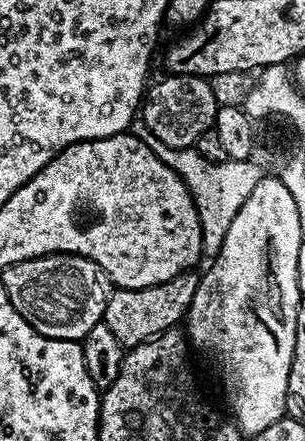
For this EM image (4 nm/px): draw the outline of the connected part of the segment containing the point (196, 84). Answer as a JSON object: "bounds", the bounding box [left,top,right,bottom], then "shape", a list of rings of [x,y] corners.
{"bounds":[141,75,219,149],"shape":[[[163,75],[163,78],[146,90],[141,102],[141,116],[149,131],[169,147],[190,149],[205,131],[215,124],[219,110],[217,99],[213,99],[210,80],[198,75]]]}

